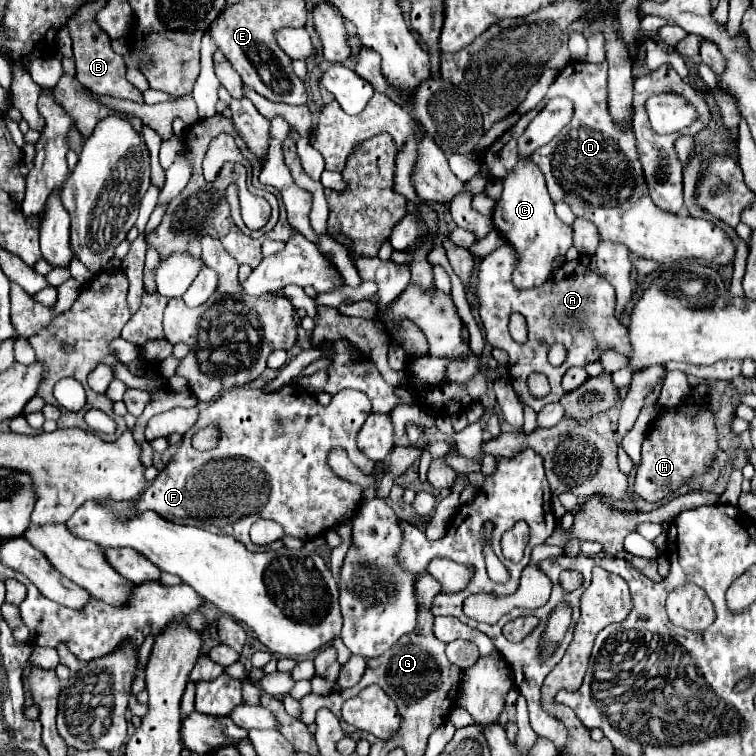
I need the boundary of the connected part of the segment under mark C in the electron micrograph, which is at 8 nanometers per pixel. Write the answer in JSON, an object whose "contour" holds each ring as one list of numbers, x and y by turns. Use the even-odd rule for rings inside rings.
{"contour":[[521,158,519,166,515,166,503,178,503,194,495,208,501,214,505,226,499,226,505,240,517,252,517,268,513,272,513,282,517,288,535,288,541,286,553,270,553,260,565,254,573,245,573,230,569,224,561,222,553,210,553,202,549,198,545,178,531,158]]}

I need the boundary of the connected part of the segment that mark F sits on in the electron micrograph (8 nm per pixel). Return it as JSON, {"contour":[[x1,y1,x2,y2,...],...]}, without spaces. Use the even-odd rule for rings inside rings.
{"contour":[[289,384,269,394,263,394,261,390,241,388,223,392,217,400,209,402,201,410,197,424,183,436,181,446,177,446,177,452,167,462,165,470,135,502,135,514,153,510,169,522,199,526,213,534,229,534,243,542,249,550,279,550,283,546,283,540,277,540,269,546,255,546,249,540,249,528,259,518,275,520,283,526,285,536,295,536,307,542,331,530,339,522,339,518,353,516,363,502,363,490,359,490,357,484,345,482,343,478,335,476,335,472,327,466,327,454,333,446,341,446,365,474,373,470,375,462,369,460,365,454,359,454,359,448,355,446,355,438,363,422,371,414,371,402,359,390,341,390,331,398,329,406,321,406,313,394,297,388,303,386],[209,424,219,424,223,430,219,446,209,452,197,452,191,446,191,438,197,430]]}

